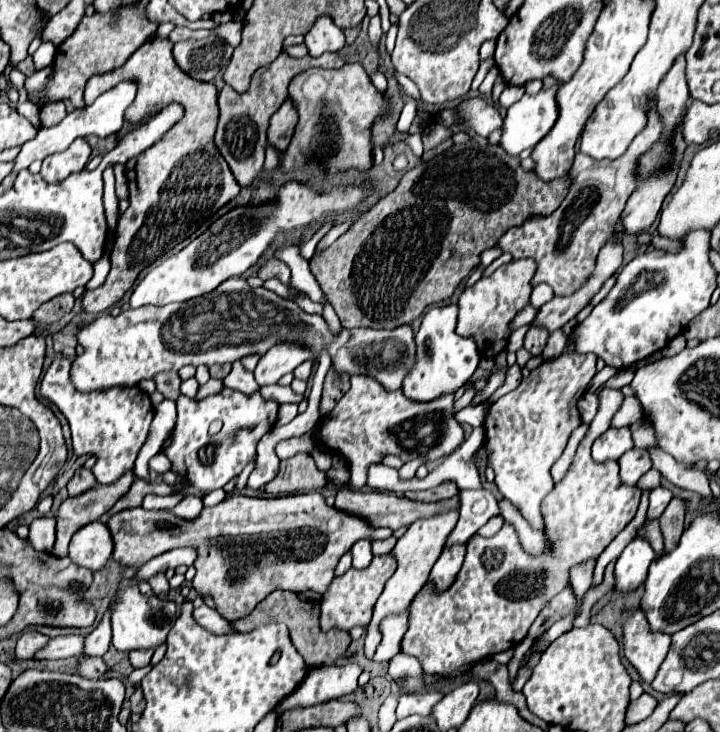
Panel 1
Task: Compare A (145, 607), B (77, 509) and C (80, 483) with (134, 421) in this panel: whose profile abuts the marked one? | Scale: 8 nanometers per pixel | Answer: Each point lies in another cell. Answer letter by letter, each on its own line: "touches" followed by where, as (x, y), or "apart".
A: apart
B: touches (116, 480)
C: touches (94, 476)

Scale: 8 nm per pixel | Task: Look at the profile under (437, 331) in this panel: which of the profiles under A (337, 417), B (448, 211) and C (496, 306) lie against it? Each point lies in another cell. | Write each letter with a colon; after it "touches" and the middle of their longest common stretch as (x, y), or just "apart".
A: touches (422, 402)
B: touches (430, 306)
C: touches (465, 337)

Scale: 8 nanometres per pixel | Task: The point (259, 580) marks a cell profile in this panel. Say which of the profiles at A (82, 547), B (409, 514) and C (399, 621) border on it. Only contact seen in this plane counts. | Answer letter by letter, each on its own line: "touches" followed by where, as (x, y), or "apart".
A: touches (111, 538)
B: touches (355, 516)
C: apart

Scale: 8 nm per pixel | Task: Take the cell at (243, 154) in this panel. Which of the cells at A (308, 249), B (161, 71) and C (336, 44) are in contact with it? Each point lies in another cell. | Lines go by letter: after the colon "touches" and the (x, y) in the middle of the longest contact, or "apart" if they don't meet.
A: apart
B: touches (217, 147)
C: touches (322, 54)

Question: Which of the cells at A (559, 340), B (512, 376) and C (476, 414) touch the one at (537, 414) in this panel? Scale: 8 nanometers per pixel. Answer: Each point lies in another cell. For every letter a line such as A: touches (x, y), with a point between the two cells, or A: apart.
A: touches (559, 355)
B: touches (508, 392)
C: touches (486, 413)

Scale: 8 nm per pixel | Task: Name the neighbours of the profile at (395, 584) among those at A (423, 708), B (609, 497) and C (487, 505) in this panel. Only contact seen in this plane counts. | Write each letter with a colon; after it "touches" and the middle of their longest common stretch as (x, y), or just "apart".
A: apart
B: touches (415, 596)
C: touches (455, 526)

